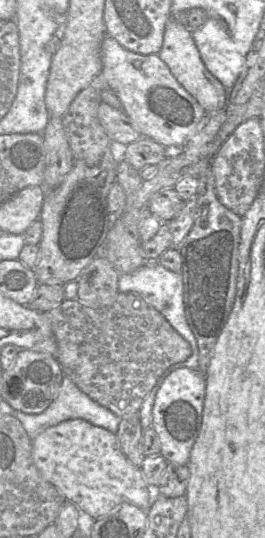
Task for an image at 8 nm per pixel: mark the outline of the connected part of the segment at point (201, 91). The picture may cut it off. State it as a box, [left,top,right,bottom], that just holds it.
[157,16,227,112]

